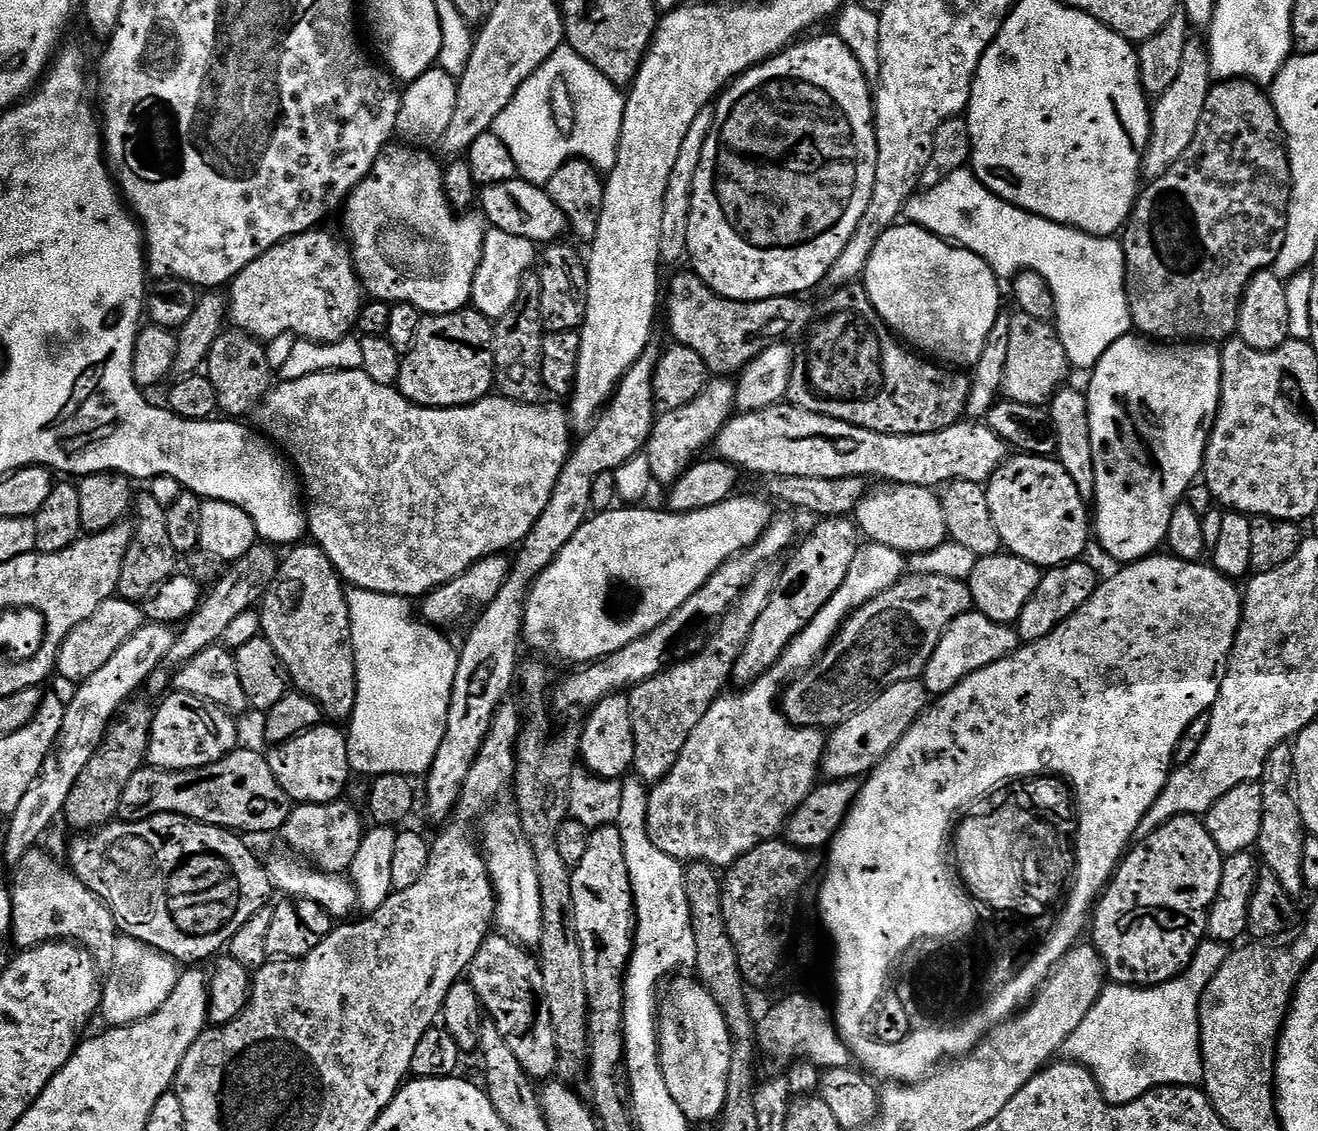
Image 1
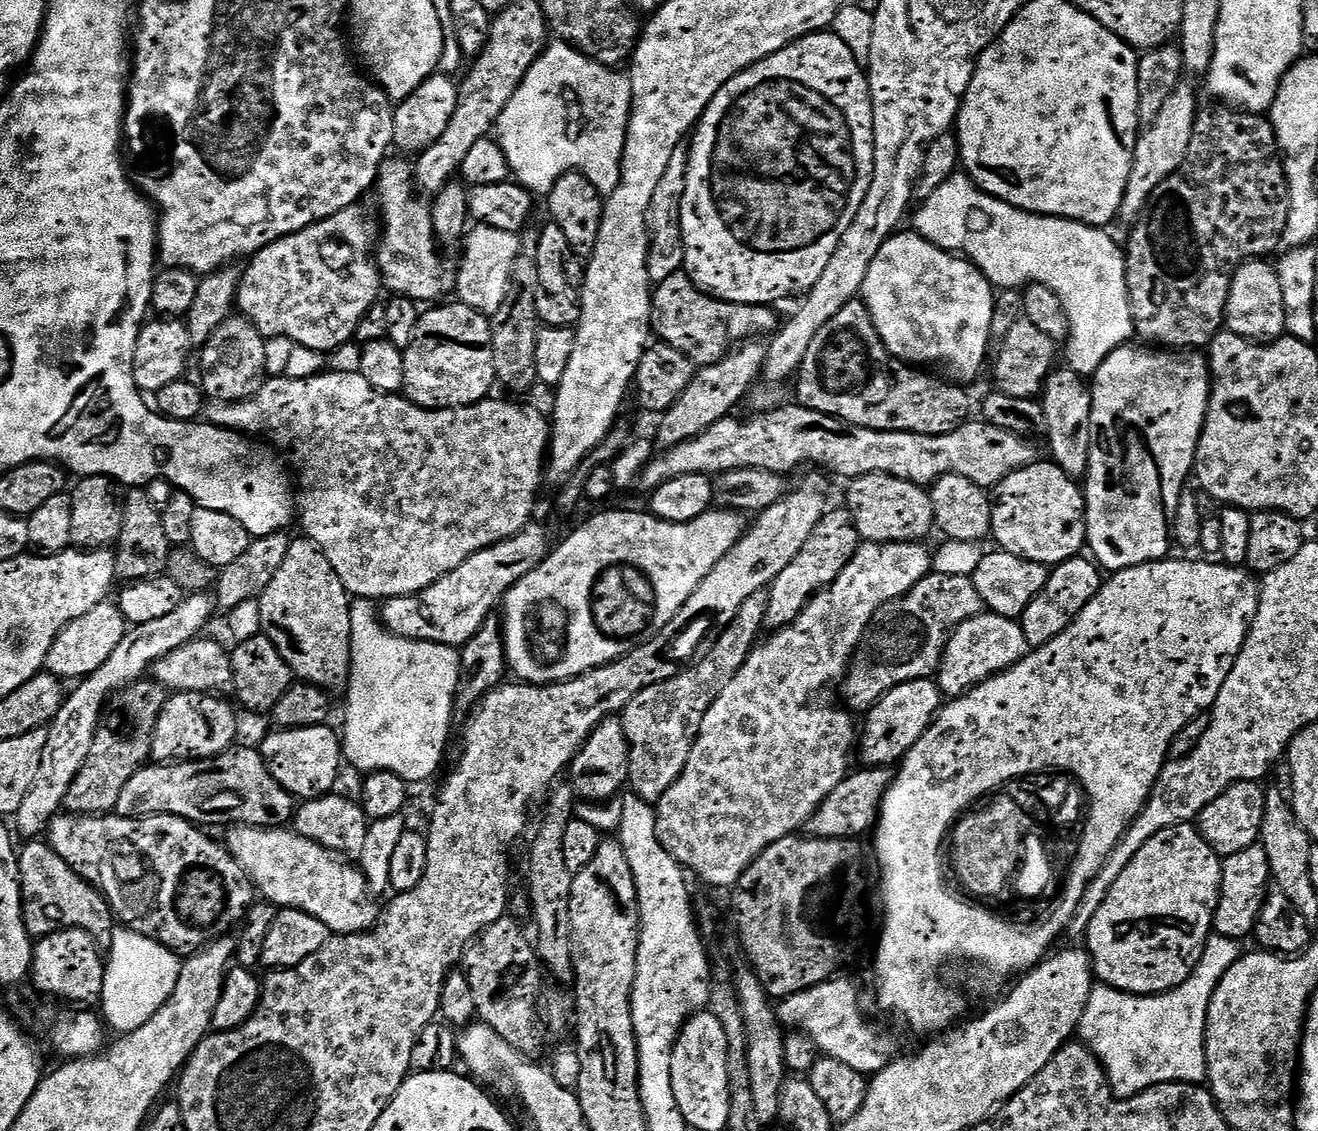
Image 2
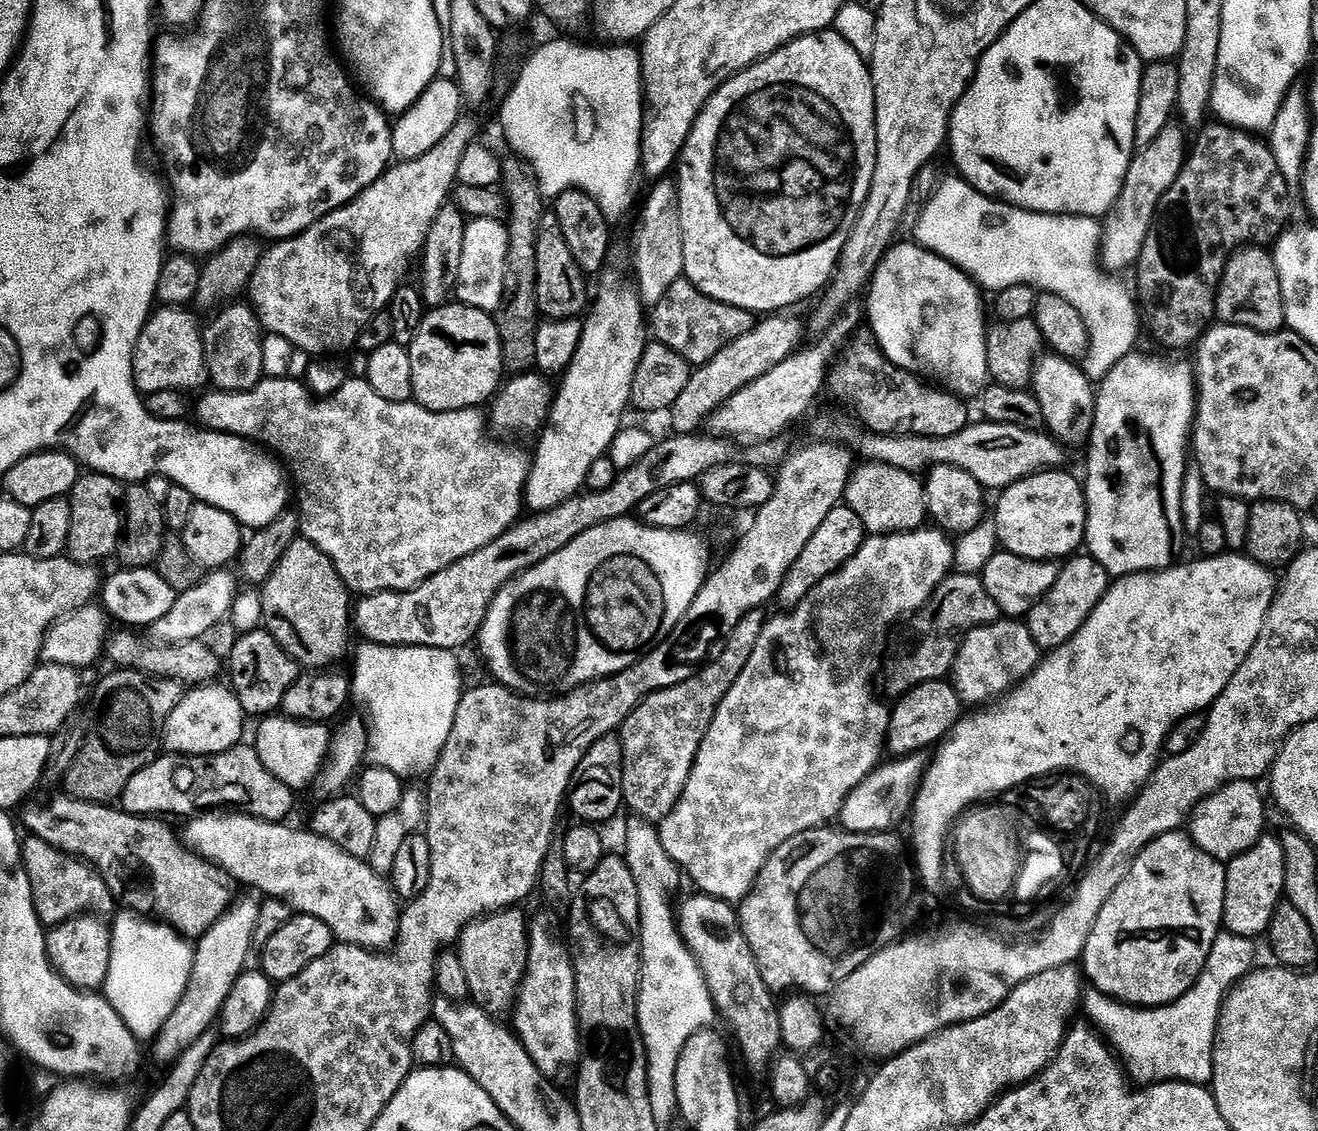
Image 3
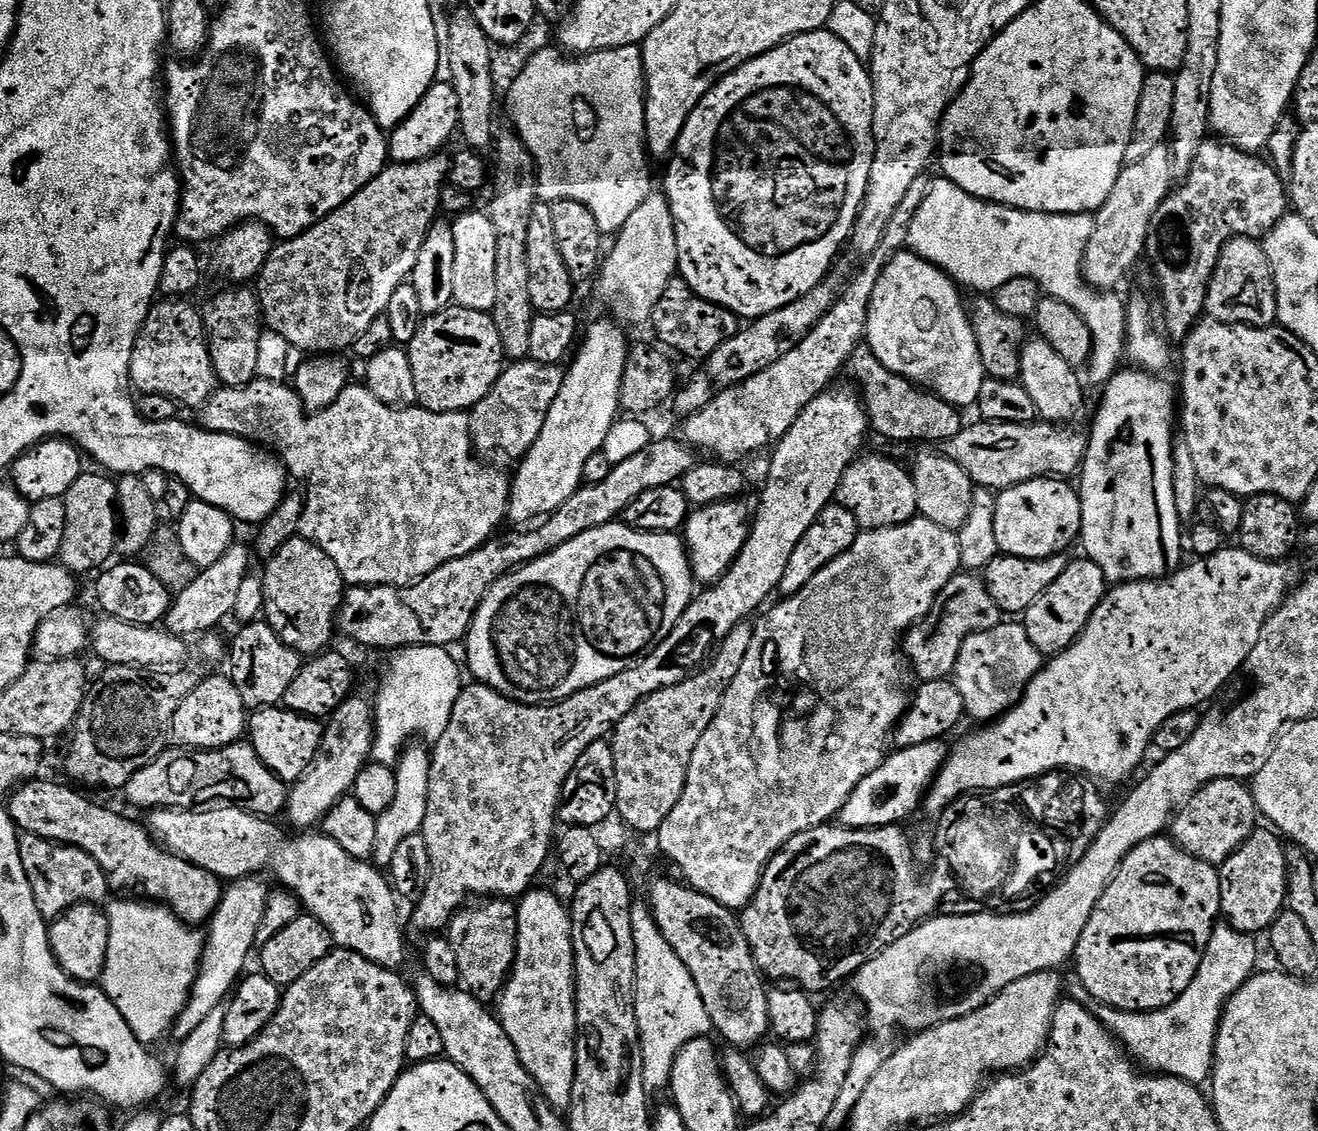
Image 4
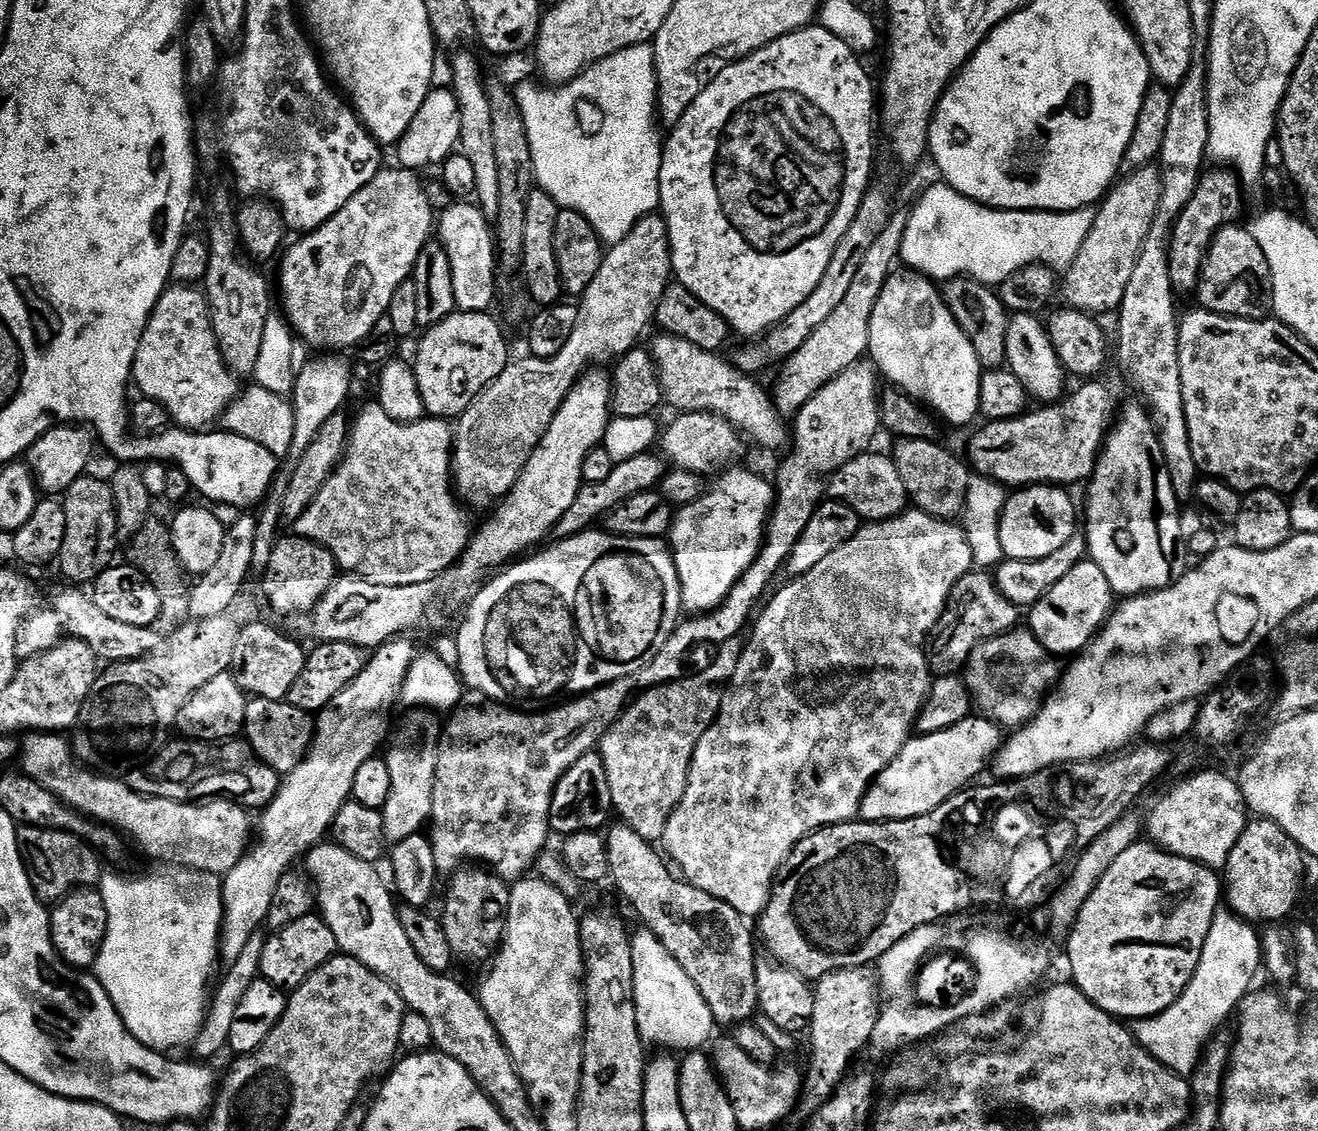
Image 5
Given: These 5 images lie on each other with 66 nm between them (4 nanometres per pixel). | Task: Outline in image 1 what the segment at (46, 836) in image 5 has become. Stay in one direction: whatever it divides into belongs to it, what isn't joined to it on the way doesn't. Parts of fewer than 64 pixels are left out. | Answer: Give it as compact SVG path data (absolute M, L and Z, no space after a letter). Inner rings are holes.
M40 846L31 848L30 851L22 857L22 862L18 862L11 869L10 891L12 894L12 931L10 933L10 939L17 944L15 947L20 950L25 948L36 948L40 944L55 944L57 942L71 942L73 944L78 944L81 948L85 948L94 958L94 962L96 963L97 968L100 969L101 973L111 974L116 968L116 951L118 950L118 942L121 938L121 933L118 931L116 923L114 922L114 914L110 914L108 905L97 898L97 896L88 889L88 885L82 883L82 881L72 873L71 867L65 866L63 863L60 865L50 853L43 852L42 849L43 847Z

